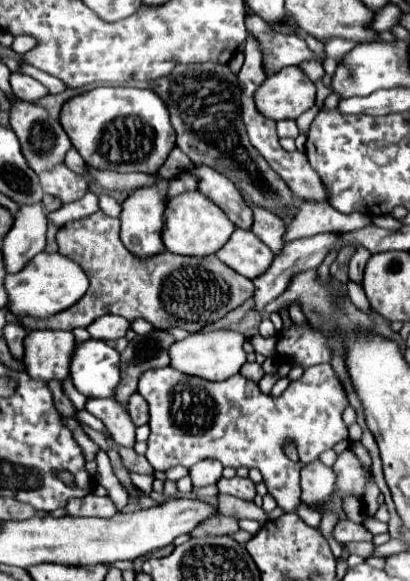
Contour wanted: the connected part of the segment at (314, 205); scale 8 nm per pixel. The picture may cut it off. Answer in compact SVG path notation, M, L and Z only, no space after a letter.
M299 202L299 214L287 226L283 242L315 236L319 232L361 230L365 224L371 224L371 216L367 214L339 214L325 202Z

